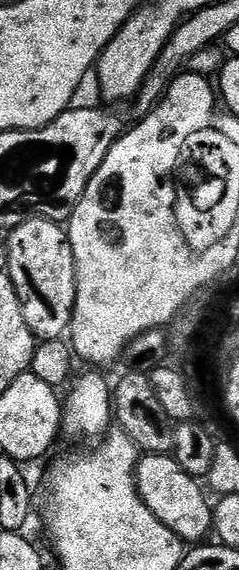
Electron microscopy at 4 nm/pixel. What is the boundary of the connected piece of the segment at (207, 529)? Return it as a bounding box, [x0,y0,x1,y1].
[134,453,214,544]

